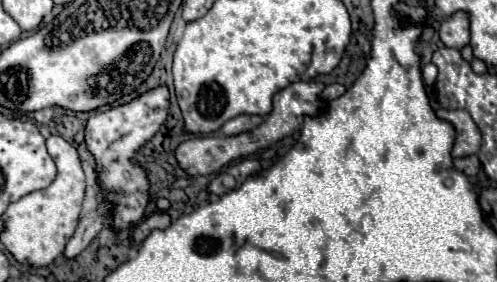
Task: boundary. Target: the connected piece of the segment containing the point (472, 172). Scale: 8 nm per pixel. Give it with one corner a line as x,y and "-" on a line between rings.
464,156
464,158
456,158
454,166
462,170
466,176
476,176
480,170
480,160
478,156

